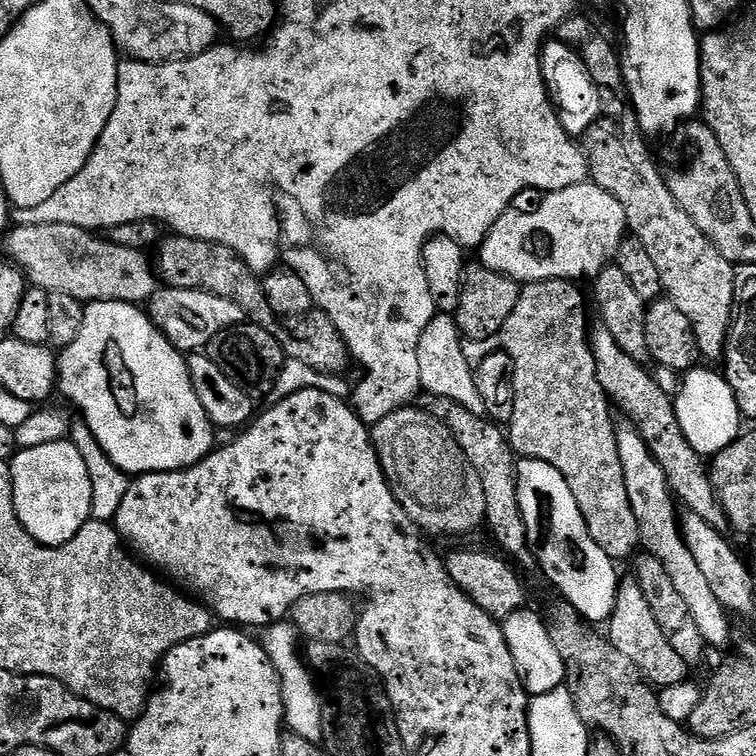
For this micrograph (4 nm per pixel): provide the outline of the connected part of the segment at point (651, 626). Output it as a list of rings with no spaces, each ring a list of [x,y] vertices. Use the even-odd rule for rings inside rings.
[[[629,578],[619,581],[614,610],[606,621],[606,635],[615,648],[622,650],[622,654],[626,654],[630,662],[634,662],[640,675],[657,689],[670,688],[689,679],[689,664],[678,658],[678,653],[674,651],[674,646],[670,646],[666,634],[662,634],[662,626],[654,622],[650,602],[646,602],[646,594],[639,580]]]

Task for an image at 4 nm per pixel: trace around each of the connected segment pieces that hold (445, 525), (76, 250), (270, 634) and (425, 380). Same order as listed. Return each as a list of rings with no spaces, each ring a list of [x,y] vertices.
[[[405,406],[388,410],[370,431],[390,490],[417,528],[436,536],[464,536],[485,527],[482,478],[470,466],[452,431],[437,416],[420,406]]]
[[[16,224],[6,239],[7,259],[24,273],[31,287],[78,298],[85,306],[94,302],[144,306],[158,291],[158,273],[145,253],[118,246],[86,228]]]
[[[277,622],[263,629],[262,643],[264,652],[270,658],[280,679],[282,702],[284,703],[284,723],[287,731],[298,734],[298,738],[306,738],[306,742],[320,744],[322,741],[322,702],[320,701],[320,691],[316,689],[313,673],[302,655],[300,633],[290,622]]]
[[[436,315],[430,326],[422,330],[422,338],[418,338],[418,374],[420,387],[427,395],[458,402],[458,406],[466,406],[466,410],[486,417],[486,405],[478,395],[473,365],[466,358],[460,328],[451,315]]]

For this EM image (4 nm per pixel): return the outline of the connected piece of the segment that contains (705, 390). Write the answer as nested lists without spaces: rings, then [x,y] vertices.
[[[697,366],[683,377],[680,391],[674,397],[678,426],[682,426],[682,434],[686,434],[686,442],[698,450],[698,454],[711,458],[717,452],[726,450],[741,435],[742,417],[738,410],[738,402],[734,398],[734,390],[730,390],[728,381],[719,371],[711,372],[708,366]]]

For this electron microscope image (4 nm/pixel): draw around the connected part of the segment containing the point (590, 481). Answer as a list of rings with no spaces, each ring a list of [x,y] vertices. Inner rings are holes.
[[[547,280],[521,287],[518,306],[514,306],[510,318],[506,318],[506,326],[502,326],[498,337],[502,351],[514,358],[514,418],[506,425],[506,435],[517,457],[550,462],[550,466],[566,478],[566,486],[570,486],[570,494],[574,494],[574,502],[578,502],[578,510],[582,510],[590,538],[606,550],[613,562],[620,562],[641,547],[640,531],[638,518],[634,518],[634,506],[630,506],[630,494],[626,494],[622,458],[618,458],[613,409],[598,382],[594,354],[588,345],[590,319],[584,313],[580,287],[570,280]]]

